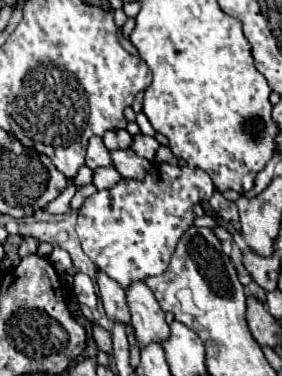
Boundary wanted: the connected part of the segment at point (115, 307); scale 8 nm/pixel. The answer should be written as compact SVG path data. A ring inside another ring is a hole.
M97 272L97 286L99 286L99 298L101 304L111 320L119 320L123 324L129 322L129 308L125 302L125 290L121 284L115 284L105 272Z

